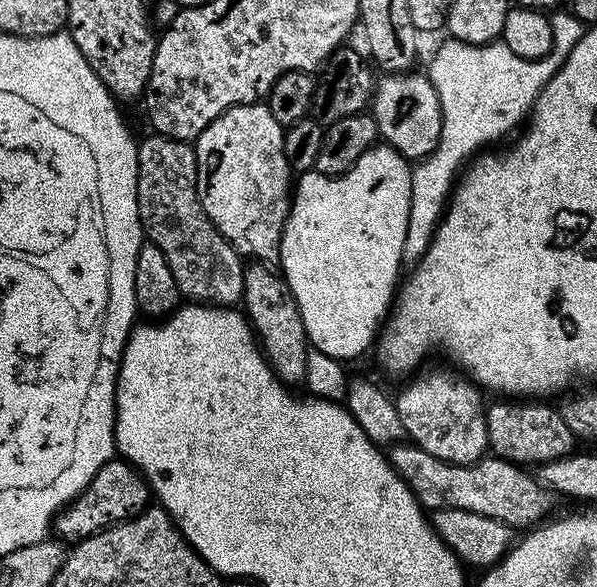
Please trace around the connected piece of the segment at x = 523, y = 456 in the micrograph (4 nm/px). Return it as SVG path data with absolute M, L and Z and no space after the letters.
M499 401L486 408L487 412L487 446L490 454L496 459L508 459L516 465L538 465L564 459L576 450L577 438L569 426L562 421L561 413L547 401Z

